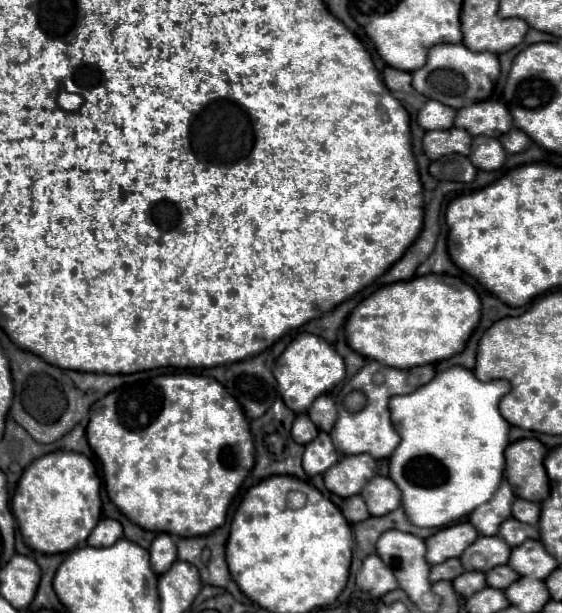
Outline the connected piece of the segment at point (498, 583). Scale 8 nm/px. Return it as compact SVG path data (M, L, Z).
M507 564L503 566L497 566L493 570L489 570L487 574L487 586L493 586L493 588L499 588L499 590L505 590L509 584L513 584L513 580L519 578L517 572L513 572Z

